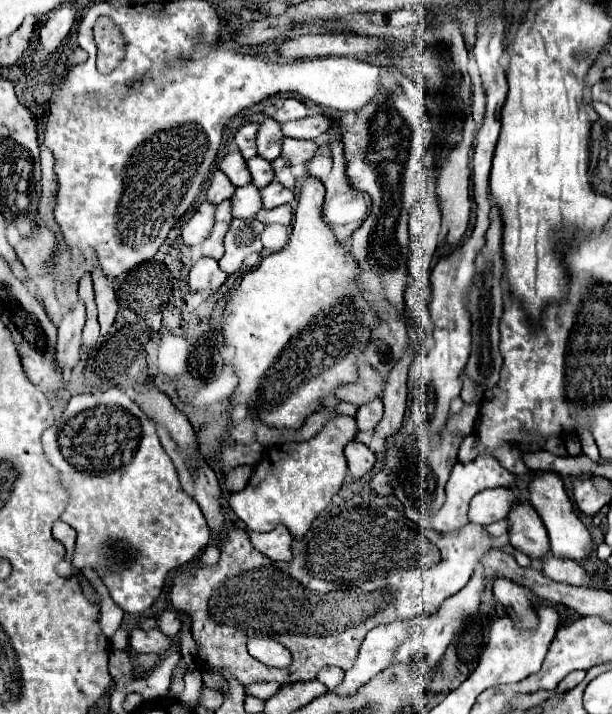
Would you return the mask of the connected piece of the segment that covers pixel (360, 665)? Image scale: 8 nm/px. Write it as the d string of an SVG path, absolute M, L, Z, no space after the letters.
M420 615L420 617L412 619L412 621L396 621L396 623L374 627L366 635L354 667L350 667L344 673L344 679L334 689L334 695L338 695L338 697L354 695L366 681L370 681L374 675L384 671L392 661L394 649L408 635L410 625L418 623L422 617L424 615Z

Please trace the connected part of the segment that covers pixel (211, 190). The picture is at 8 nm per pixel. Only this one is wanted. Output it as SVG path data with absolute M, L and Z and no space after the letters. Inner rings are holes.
M222 171L214 173L214 179L206 191L206 201L210 201L212 205L220 205L222 201L230 199L234 195L234 185L226 179L226 175Z

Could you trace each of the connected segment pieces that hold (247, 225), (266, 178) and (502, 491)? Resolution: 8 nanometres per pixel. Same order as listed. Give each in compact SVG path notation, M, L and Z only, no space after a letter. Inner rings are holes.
M234 219L230 223L230 229L224 237L226 253L220 259L220 267L224 269L224 273L228 275L236 273L242 267L246 255L262 251L262 243L260 243L262 231L264 225L256 219Z
M252 157L252 159L246 161L246 165L248 165L248 171L250 171L250 175L252 175L252 183L254 183L258 189L262 189L262 187L266 187L268 183L272 183L274 173L272 173L272 167L270 167L270 163L268 163L266 159L262 159L262 157Z
M506 487L484 489L472 497L468 517L472 523L478 523L478 525L488 525L488 523L506 519L514 501L516 501L516 495Z

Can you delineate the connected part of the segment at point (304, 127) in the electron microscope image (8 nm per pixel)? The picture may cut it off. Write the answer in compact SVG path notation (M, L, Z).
M310 115L298 121L288 121L282 125L282 133L294 139L318 139L330 129L330 119L324 115Z

